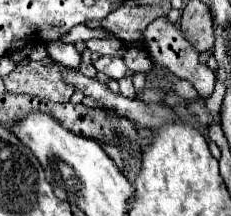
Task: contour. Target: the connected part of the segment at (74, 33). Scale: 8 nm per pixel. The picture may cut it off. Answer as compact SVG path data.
M86 25L75 26L70 33L59 39L62 43L71 43L75 44L78 41L85 41L88 39L103 39L105 37L104 28L95 28L91 29Z

